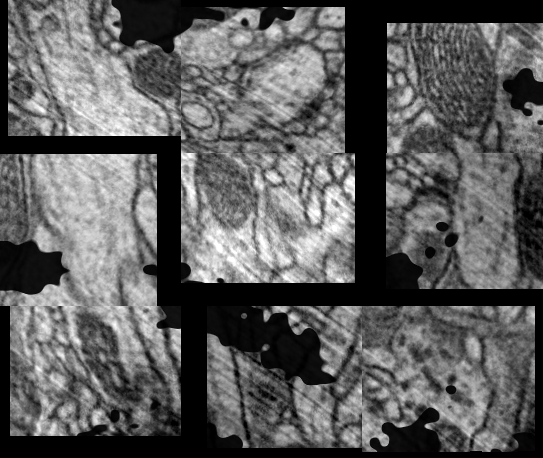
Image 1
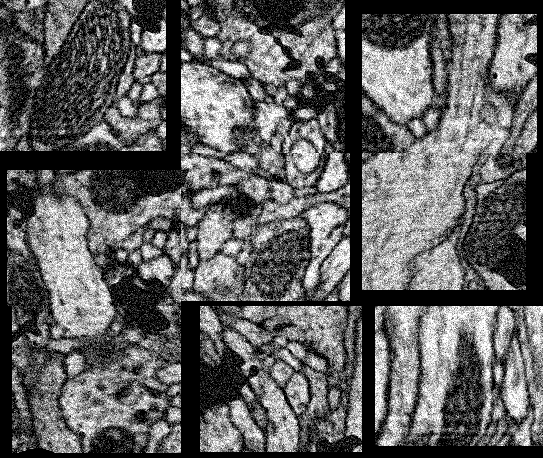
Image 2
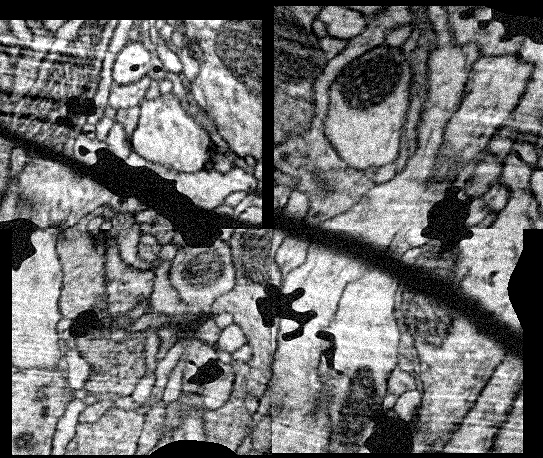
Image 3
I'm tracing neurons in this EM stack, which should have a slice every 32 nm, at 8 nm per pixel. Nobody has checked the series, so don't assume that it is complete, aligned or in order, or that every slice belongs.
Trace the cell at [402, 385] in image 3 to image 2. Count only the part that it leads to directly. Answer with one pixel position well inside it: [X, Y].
[504, 321]

